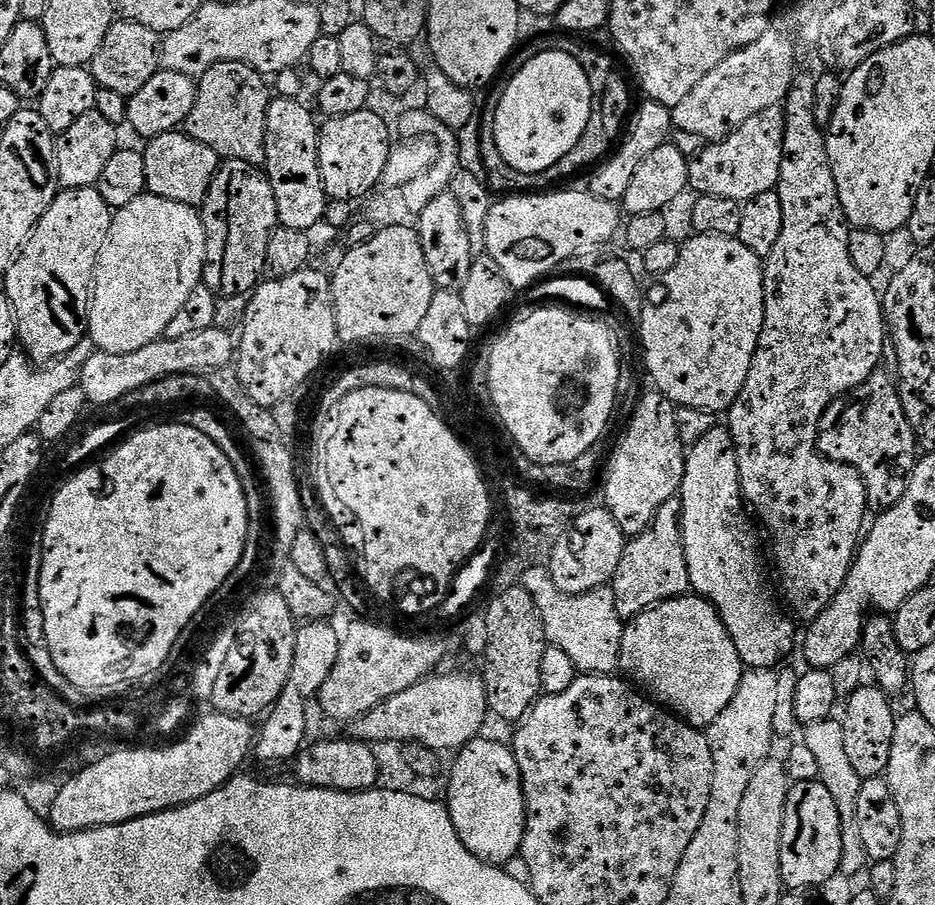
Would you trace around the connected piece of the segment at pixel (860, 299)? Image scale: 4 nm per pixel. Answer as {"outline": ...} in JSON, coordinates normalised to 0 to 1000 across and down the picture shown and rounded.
{"outline":[[[852,83],[843,108],[836,116],[839,129],[841,130],[841,148],[839,149],[839,169],[836,170],[836,188],[834,189],[834,201],[832,211],[836,219],[836,260],[828,276],[819,285],[817,293],[817,364],[813,370],[813,377],[809,383],[809,390],[804,392],[802,413],[798,418],[798,427],[789,435],[789,440],[776,456],[776,472],[783,480],[783,486],[787,491],[787,505],[789,506],[789,519],[791,520],[791,541],[802,558],[803,565],[817,573],[821,588],[826,591],[826,610],[830,613],[830,628],[834,631],[834,645],[839,649],[839,659],[843,662],[842,671],[848,677],[867,687],[888,670],[888,665],[901,652],[901,648],[907,638],[907,631],[916,618],[918,602],[922,597],[922,589],[926,583],[924,569],[929,569],[928,547],[924,529],[920,526],[917,517],[910,517],[907,513],[897,513],[891,508],[884,508],[873,493],[873,485],[877,482],[877,467],[883,457],[883,453],[896,439],[903,438],[910,429],[919,424],[925,424],[933,417],[934,411],[942,406],[944,396],[944,376],[948,370],[948,355],[945,352],[945,337],[942,324],[932,308],[923,305],[913,290],[909,290],[909,267],[907,257],[909,249],[907,240],[903,238],[903,229],[896,219],[896,206],[892,201],[892,192],[886,173],[886,157],[882,143],[873,134],[873,88],[868,84]]]}

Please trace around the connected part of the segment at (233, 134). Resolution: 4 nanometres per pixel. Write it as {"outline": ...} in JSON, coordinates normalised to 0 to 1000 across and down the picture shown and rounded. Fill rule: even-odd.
{"outline":[[[237,69],[230,71],[220,82],[213,85],[207,108],[207,122],[197,133],[195,141],[203,152],[216,157],[216,161],[225,161],[240,177],[258,177],[276,187],[284,182],[284,126],[289,114],[289,93],[279,81],[267,73],[255,69]]]}

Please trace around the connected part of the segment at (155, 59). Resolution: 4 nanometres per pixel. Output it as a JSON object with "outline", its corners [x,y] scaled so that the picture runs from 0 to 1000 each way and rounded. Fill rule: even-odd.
{"outline":[[[121,21],[118,33],[113,33],[113,42],[109,42],[109,51],[105,51],[105,60],[101,60],[96,78],[104,94],[124,106],[136,108],[148,104],[165,82],[172,78],[171,51],[172,36],[160,33],[160,29],[152,29],[142,22]]]}

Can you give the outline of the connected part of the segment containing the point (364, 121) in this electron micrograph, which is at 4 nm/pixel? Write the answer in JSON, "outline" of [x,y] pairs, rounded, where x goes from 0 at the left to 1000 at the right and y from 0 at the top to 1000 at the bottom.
{"outline":[[[397,122],[354,129],[350,136],[342,141],[342,191],[347,212],[355,223],[393,218],[411,198],[417,167],[413,136]]]}

